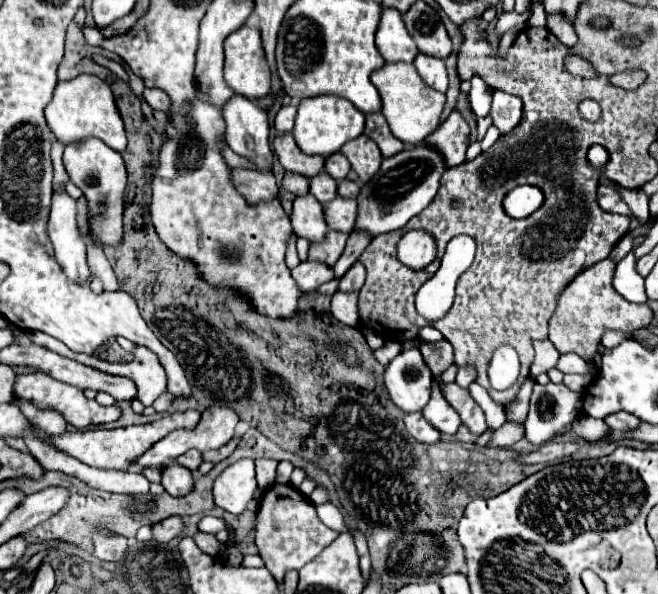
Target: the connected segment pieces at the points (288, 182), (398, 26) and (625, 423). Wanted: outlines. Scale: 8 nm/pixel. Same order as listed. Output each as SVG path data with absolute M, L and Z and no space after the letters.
M286 172L284 180L282 180L282 188L294 196L304 196L304 194L308 194L308 178L302 174Z
M384 8L376 30L376 48L386 62L414 62L418 48L402 26L402 14L394 8Z
M616 412L606 418L606 424L614 432L628 432L628 430L636 430L640 426L640 420L628 412Z

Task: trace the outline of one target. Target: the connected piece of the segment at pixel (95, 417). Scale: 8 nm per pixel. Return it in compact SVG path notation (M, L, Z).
M42 372L28 374L28 376L17 376L14 390L17 399L26 398L41 409L52 408L52 410L58 410L58 414L62 414L64 420L78 430L88 428L92 424L94 426L110 424L110 422L116 422L122 416L122 410L116 404L114 406L100 406L96 400L88 400L80 388L58 382L58 380L54 380L54 378L50 378L48 374L42 374Z

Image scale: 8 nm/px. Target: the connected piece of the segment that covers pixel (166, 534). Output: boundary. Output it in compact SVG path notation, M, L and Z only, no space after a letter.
M178 516L166 518L152 526L152 540L156 542L170 542L172 538L178 538L182 534L182 520Z

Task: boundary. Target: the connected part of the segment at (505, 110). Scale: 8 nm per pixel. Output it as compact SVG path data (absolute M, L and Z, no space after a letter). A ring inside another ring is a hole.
M496 90L494 98L492 98L490 116L492 116L492 124L498 128L500 136L506 136L522 120L522 100L512 94Z

